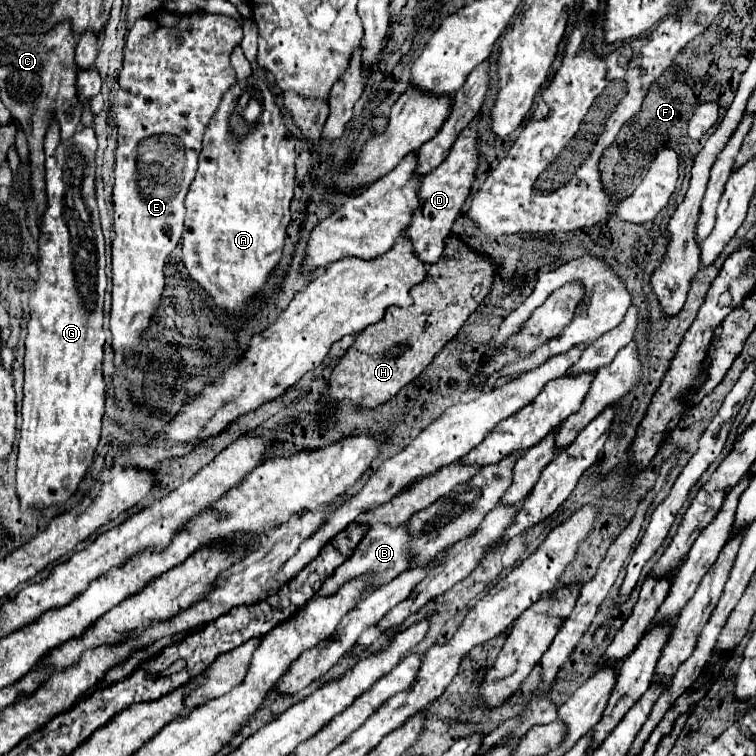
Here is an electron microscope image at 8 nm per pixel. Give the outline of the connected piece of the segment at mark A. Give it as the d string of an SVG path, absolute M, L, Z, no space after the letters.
M255 73L245 81L237 81L223 95L213 113L199 153L199 169L185 197L185 231L183 231L183 263L189 275L207 291L217 307L237 315L267 281L269 273L281 259L285 231L289 225L289 203L295 183L295 137L291 135L275 97Z

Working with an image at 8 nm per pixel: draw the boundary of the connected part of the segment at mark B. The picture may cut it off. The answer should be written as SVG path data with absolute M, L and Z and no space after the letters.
M405 523L399 525L399 527L389 527L389 525L373 525L365 537L359 541L359 545L355 547L353 555L335 569L335 573L321 585L321 589L317 591L315 597L329 597L329 593L337 593L341 589L341 585L345 585L347 581L353 581L361 575L367 575L369 577L369 589L377 589L389 581L393 581L399 573L403 573L407 569L407 563L409 563L409 545L413 543L413 537L409 537L409 531L405 529Z

